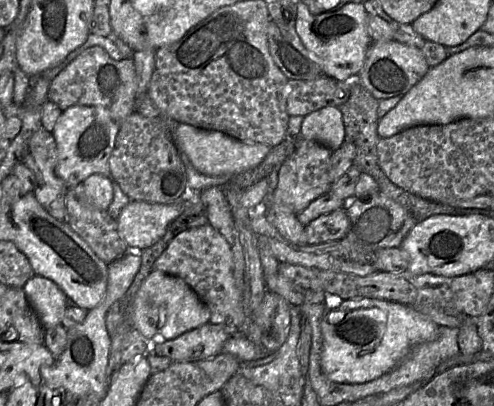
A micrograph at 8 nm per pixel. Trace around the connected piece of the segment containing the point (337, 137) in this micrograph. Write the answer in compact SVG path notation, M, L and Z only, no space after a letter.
M324 107L303 118L300 136L318 142L331 151L338 150L345 140L342 113L337 107Z

